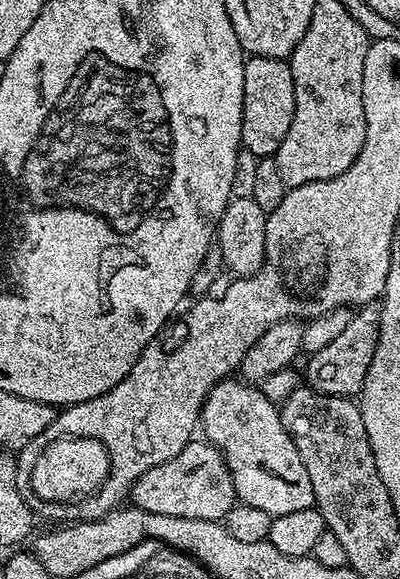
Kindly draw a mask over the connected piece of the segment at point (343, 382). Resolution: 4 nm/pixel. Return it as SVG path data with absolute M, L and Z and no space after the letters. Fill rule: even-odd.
M377 304L362 306L345 330L341 330L326 346L321 346L309 358L303 369L303 378L312 390L321 394L339 394L342 396L360 395L363 380L367 380L367 368L371 368L371 360L375 360L375 348L379 344L379 324L381 323L381 307Z

